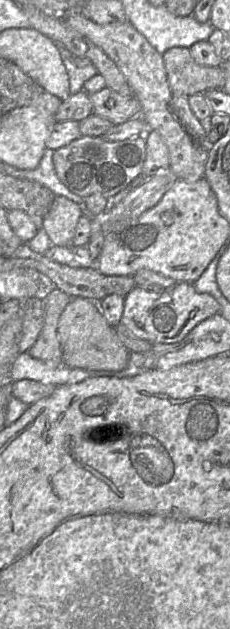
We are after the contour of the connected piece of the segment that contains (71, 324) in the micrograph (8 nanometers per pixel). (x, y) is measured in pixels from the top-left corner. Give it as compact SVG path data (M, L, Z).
M71 298L59 317L57 334L63 363L71 368L121 371L128 365L131 352L117 336L115 327L107 322L99 305L89 298Z

